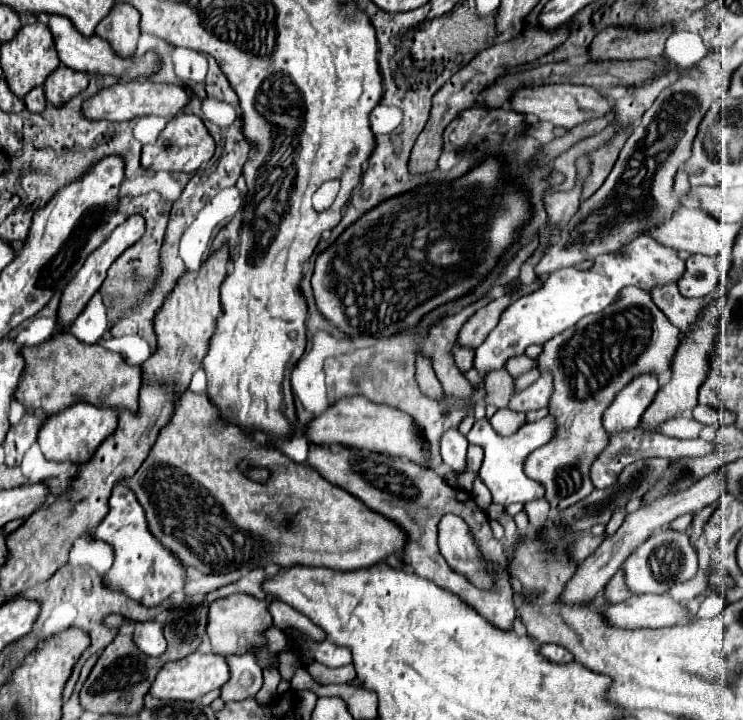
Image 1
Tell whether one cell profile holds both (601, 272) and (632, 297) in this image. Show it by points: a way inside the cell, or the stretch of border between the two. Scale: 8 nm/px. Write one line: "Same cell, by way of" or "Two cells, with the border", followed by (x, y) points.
Two cells, with the border (591, 315), (608, 308), (609, 304), (612, 304), (619, 298), (620, 291), (626, 287), (639, 287), (642, 288), (642, 291), (650, 291)

